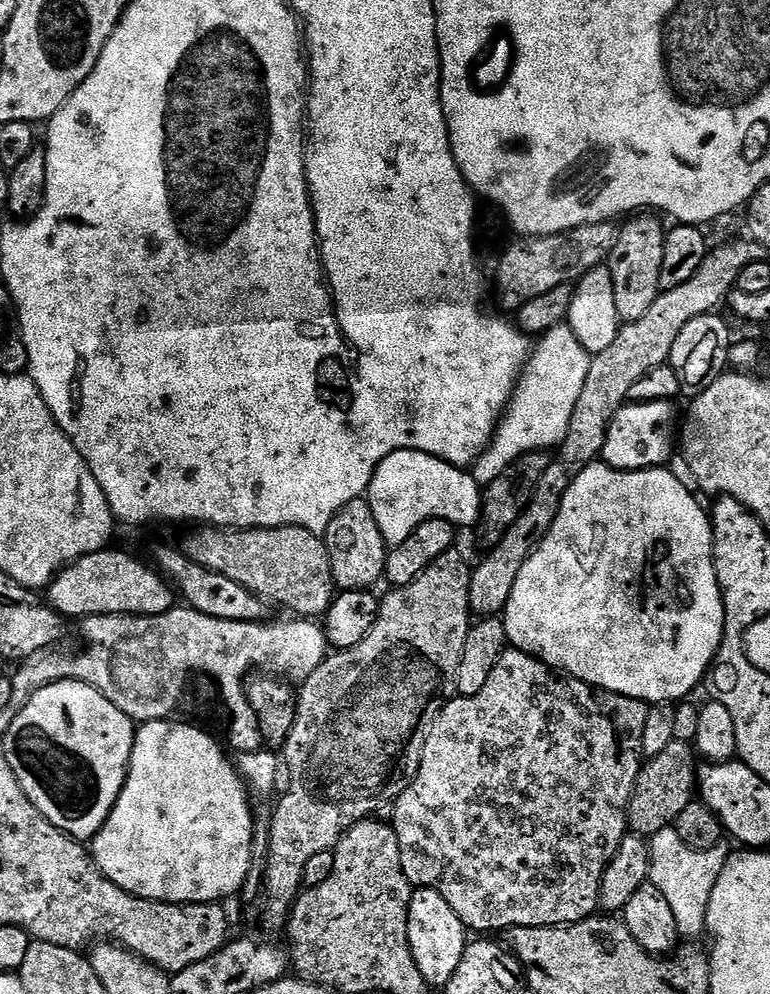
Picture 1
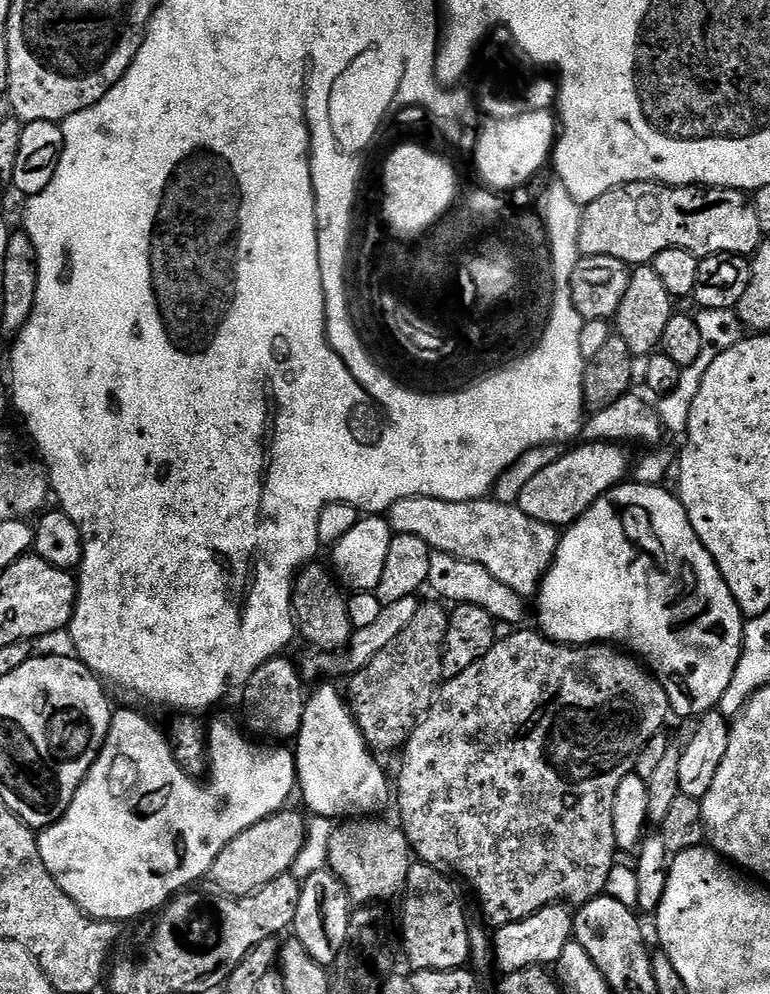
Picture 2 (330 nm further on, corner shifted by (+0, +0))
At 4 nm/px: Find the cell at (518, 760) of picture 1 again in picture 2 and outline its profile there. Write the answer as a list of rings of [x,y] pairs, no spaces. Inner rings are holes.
[[[522,630],[509,631],[512,633],[505,640],[504,637],[497,639],[494,647],[478,658],[474,666],[462,670],[462,674],[447,677],[441,683],[431,708],[416,725],[402,749],[404,761],[400,764],[400,777],[394,780],[394,804],[400,807],[398,824],[403,828],[413,853],[425,864],[461,872],[468,879],[469,886],[476,891],[481,914],[489,920],[489,925],[496,928],[519,924],[551,904],[567,902],[579,906],[590,902],[595,896],[605,895],[610,870],[618,863],[614,830],[614,802],[618,785],[622,778],[633,775],[638,754],[642,754],[646,742],[650,742],[654,734],[662,731],[665,727],[663,724],[670,717],[666,690],[655,675],[627,651],[604,642],[587,646],[557,644],[539,630],[518,631]]]

